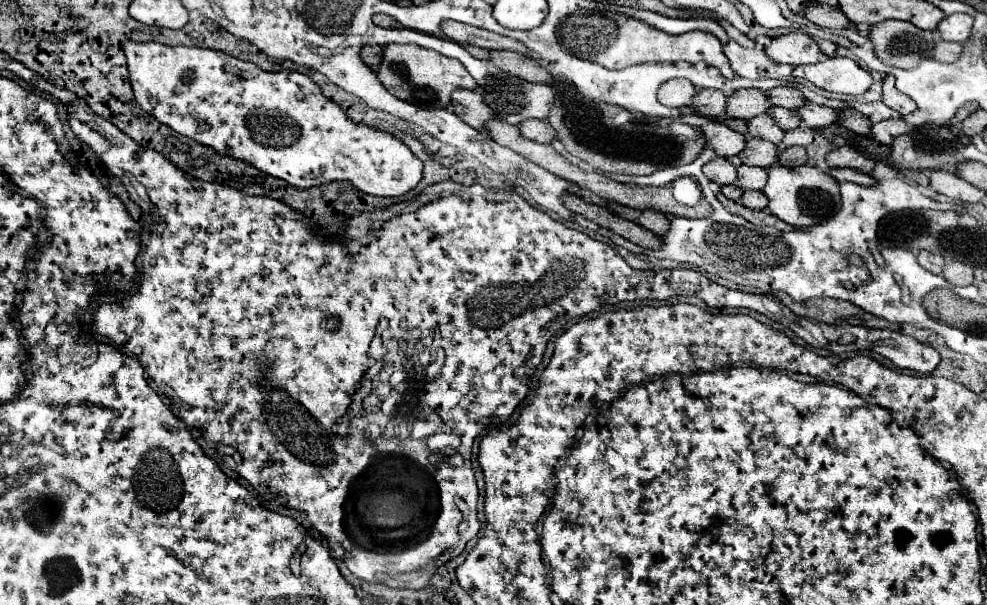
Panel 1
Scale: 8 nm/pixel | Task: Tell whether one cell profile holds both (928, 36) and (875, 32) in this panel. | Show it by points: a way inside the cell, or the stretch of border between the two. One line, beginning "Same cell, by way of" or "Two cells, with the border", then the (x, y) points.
Same cell, by way of (901, 34)

